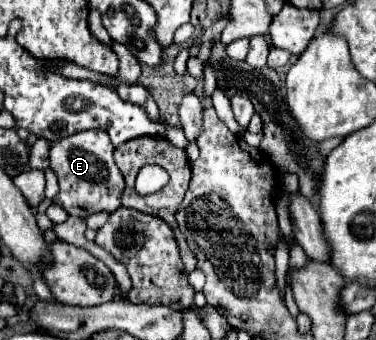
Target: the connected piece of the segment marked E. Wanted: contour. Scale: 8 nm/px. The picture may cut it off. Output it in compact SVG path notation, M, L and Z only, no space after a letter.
M104 130L76 132L52 144L50 166L60 182L56 204L60 204L70 216L88 218L94 212L114 212L120 208L124 178L112 158L112 152L114 146Z

